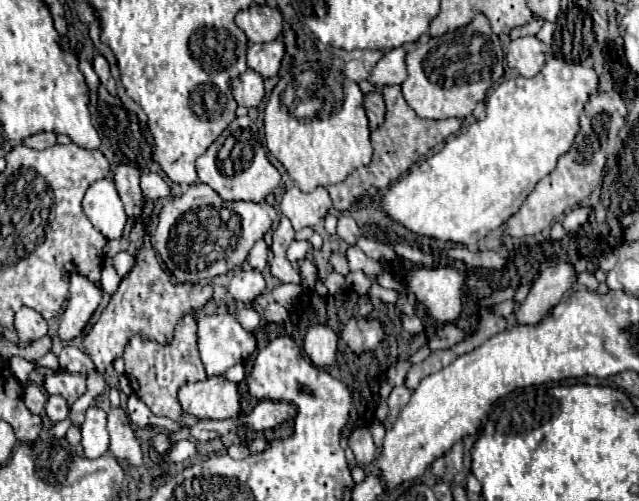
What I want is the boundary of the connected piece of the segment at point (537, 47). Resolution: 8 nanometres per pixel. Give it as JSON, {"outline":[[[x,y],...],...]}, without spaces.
{"outline":[[[520,37],[510,43],[506,61],[522,77],[534,77],[546,63],[546,49],[551,46],[542,43],[538,37]]]}

